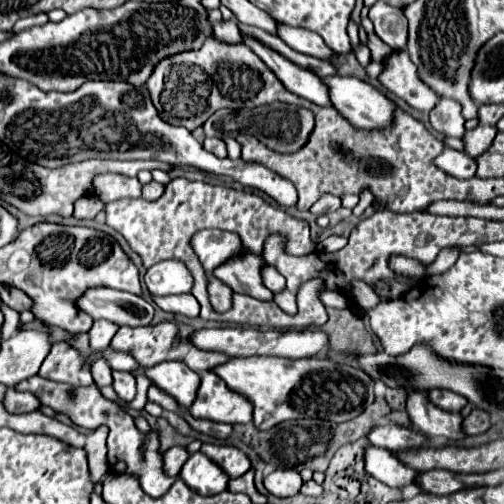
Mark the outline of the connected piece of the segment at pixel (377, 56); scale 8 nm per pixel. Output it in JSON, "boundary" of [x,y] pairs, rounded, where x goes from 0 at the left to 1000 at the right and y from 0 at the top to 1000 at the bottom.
{"boundary":[[[746,67],[730,71],[730,95],[746,123],[758,123],[758,111],[766,111],[766,103],[778,103],[778,95],[766,95],[766,87],[758,87],[758,79],[750,79]]]}

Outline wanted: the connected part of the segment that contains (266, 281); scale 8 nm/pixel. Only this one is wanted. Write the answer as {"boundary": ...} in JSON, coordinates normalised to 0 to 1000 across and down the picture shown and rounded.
{"boundary":[[[524,528],[520,532],[520,563],[540,579],[552,583],[563,575],[563,548],[544,532],[544,528]]]}

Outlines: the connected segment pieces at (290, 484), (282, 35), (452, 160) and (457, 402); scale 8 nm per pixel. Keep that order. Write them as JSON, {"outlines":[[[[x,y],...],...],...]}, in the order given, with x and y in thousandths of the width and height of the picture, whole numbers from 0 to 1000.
{"outlines":[[[[544,933],[524,948],[524,964],[552,988],[571,988],[595,976],[599,948],[587,933]]],[[[552,48],[548,71],[571,87],[579,99],[599,103],[599,107],[615,107],[623,115],[655,115],[663,103],[655,103],[643,87],[643,79],[623,67],[619,60],[607,56],[583,56],[583,52],[567,52],[567,48]]],[[[881,294],[877,306],[861,317],[861,325],[893,349],[905,353],[937,353],[944,349],[944,317],[937,317],[925,302],[909,302],[897,294]]],[[[861,770],[853,774],[853,794],[861,802],[869,802],[869,810],[877,813],[889,813],[889,817],[913,817],[925,802],[925,790],[909,786],[905,778],[893,778],[893,774],[873,774],[873,770]]]]}

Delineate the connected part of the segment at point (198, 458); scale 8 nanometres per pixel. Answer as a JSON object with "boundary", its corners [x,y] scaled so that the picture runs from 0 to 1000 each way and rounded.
{"boundary":[[[401,897],[377,901],[369,921],[361,925],[357,948],[377,972],[401,984],[437,980],[440,972],[448,972],[448,960],[456,952],[456,944],[448,944],[448,937],[440,937],[440,929],[433,929],[433,921],[425,921]]]}

